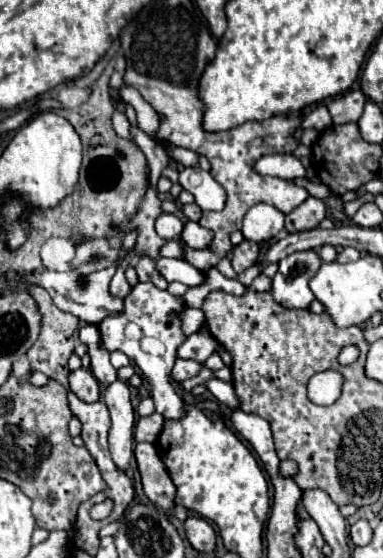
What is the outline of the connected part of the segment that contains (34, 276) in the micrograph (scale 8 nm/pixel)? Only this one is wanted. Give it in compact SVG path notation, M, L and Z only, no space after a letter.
M115 261L107 267L91 271L91 273L79 273L75 269L67 271L67 273L57 273L57 271L45 269L45 271L39 271L39 273L29 273L25 277L27 277L29 283L37 283L37 285L45 287L47 293L53 297L55 305L61 311L67 311L67 313L79 317L85 323L101 323L101 319L105 319L109 315L119 315L121 307L123 307L123 299L111 295L111 291L109 291L109 281L115 275L117 265L119 263Z

